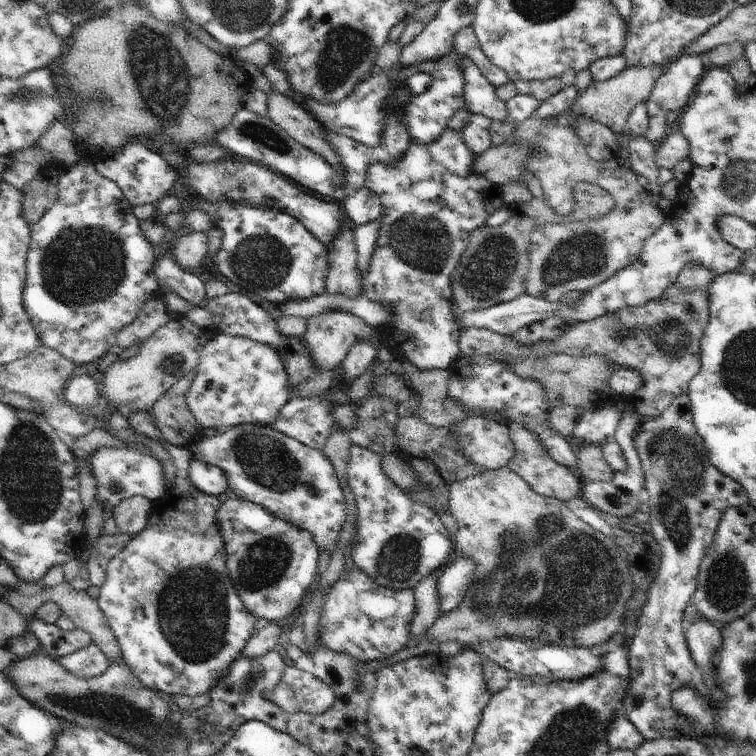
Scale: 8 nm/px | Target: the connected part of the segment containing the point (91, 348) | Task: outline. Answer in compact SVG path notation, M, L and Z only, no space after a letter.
M80 160L66 170L58 182L56 204L31 225L32 240L27 256L24 306L34 330L45 347L62 353L82 369L88 362L105 356L116 336L138 318L142 306L159 294L155 273L156 252L140 228L122 188L104 178L95 164Z

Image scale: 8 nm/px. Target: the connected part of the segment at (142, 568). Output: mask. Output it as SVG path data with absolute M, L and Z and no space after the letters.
M138 410L138 412L130 414L127 421L129 428L139 435L158 441L172 456L178 471L176 472L176 482L174 482L174 485L163 493L160 500L153 502L153 509L152 512L150 512L150 518L148 518L146 528L142 529L142 532L135 534L134 538L130 540L130 544L110 560L106 582L100 587L100 595L98 596L97 604L104 613L104 616L106 616L108 624L110 624L110 628L112 628L116 640L118 640L123 660L128 665L128 668L130 668L130 672L134 674L134 678L138 678L144 686L154 689L157 692L167 692L173 695L195 697L202 696L202 694L211 694L212 690L230 674L232 664L239 659L242 650L246 648L246 644L248 644L248 640L252 638L252 635L257 633L256 622L258 622L259 618L256 618L256 616L250 614L250 612L244 608L244 603L240 600L240 596L238 596L238 592L236 592L236 588L234 588L234 584L232 584L232 580L230 580L230 574L228 574L226 570L224 540L222 540L222 536L220 536L220 532L218 532L218 524L216 524L216 512L218 512L218 508L220 508L222 502L217 496L206 496L206 494L202 494L202 492L196 490L196 488L192 486L189 476L189 466L190 460L194 455L190 452L189 447L176 446L176 444L170 444L170 442L164 440L162 434L158 432L156 424L154 424L154 417L150 412L140 412L140 410Z

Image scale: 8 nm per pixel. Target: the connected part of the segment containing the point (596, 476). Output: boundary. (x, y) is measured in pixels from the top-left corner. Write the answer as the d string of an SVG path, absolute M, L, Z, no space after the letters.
M586 444L578 454L578 470L583 482L602 481L608 482L614 478L614 470L606 462L601 445Z

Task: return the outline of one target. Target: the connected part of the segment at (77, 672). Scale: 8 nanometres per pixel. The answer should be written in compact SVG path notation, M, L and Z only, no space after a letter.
M94 643L90 644L88 648L63 656L57 661L66 672L70 672L76 678L98 678L109 667L108 659Z

